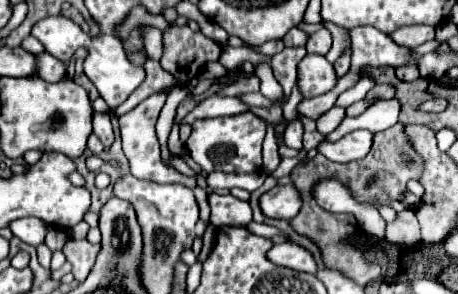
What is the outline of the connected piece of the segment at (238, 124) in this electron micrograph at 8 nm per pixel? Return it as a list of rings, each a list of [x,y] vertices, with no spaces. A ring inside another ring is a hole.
[[[241,112],[223,118],[205,118],[193,122],[193,132],[187,140],[189,156],[201,166],[201,172],[247,174],[261,168],[261,144],[267,134],[267,124],[253,112]]]

